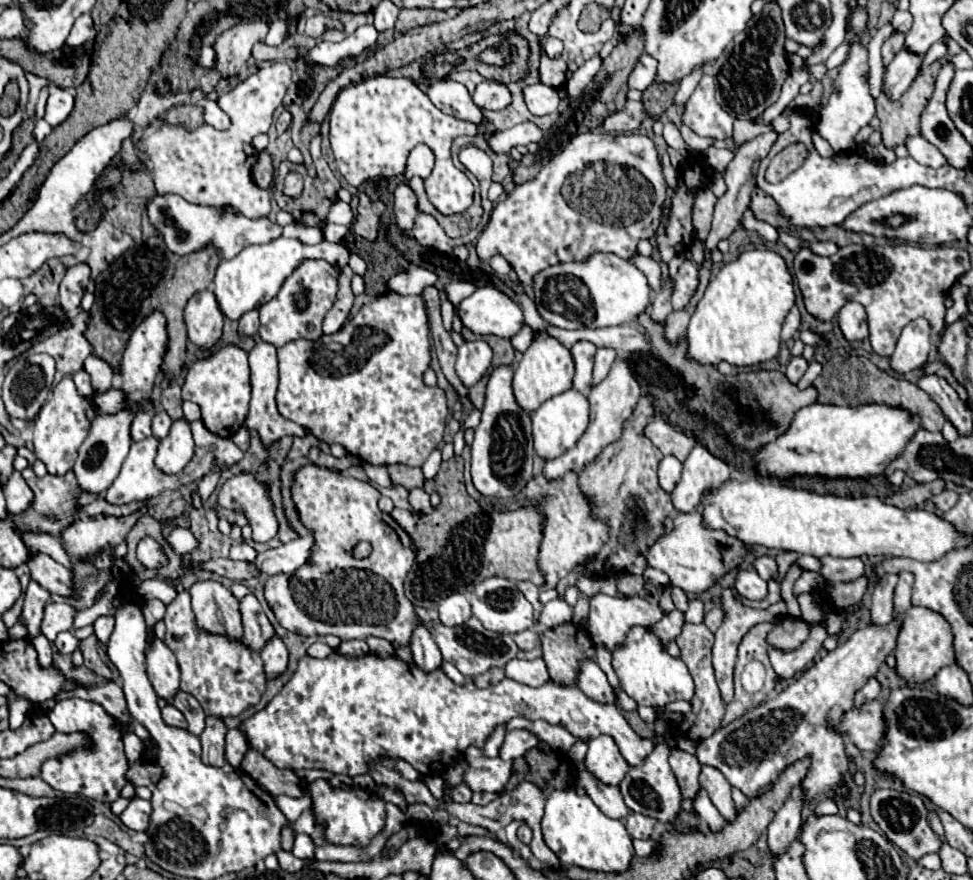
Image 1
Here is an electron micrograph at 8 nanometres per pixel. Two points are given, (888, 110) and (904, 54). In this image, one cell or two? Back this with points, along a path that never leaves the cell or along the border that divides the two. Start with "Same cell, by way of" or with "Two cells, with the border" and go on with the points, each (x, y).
Two cells, with the border (883, 87), (886, 89), (889, 97), (900, 99), (901, 95), (909, 88), (909, 85), (915, 81), (922, 68)

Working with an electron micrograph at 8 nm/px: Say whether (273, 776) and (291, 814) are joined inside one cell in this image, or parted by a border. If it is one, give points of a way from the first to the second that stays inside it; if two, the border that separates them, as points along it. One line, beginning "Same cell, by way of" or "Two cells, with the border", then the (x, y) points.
Two cells, with the border (274, 798), (278, 797), (279, 795), (286, 795), (291, 798), (299, 798), (302, 797), (302, 794), (304, 793), (304, 790), (306, 788)

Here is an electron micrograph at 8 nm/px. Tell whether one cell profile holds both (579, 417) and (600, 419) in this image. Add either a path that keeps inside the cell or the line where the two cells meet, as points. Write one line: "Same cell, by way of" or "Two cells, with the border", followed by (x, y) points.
Two cells, with the border (543, 461), (559, 457), (567, 449), (574, 447), (575, 443), (585, 432), (585, 429), (587, 429), (590, 407), (586, 394)

